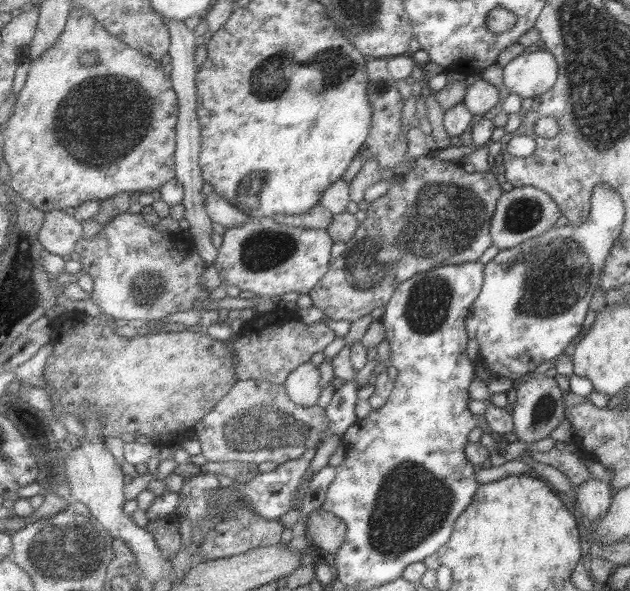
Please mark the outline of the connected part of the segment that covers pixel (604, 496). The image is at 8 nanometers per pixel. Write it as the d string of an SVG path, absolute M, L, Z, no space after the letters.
M593 477L588 482L578 484L577 502L581 512L591 522L602 518L608 512L612 498L612 490L603 480Z

